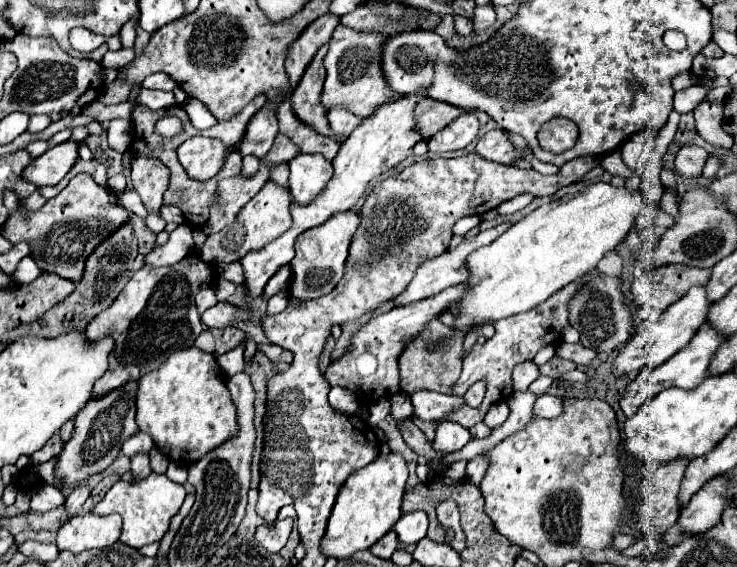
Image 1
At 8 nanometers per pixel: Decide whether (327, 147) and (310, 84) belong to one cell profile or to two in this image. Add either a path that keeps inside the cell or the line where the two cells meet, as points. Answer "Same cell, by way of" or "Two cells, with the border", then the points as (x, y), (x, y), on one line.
Two cells, with the border (289, 98), (292, 112), (294, 112), (296, 118), (300, 119), (300, 122), (307, 124), (318, 134), (336, 139), (341, 143)

